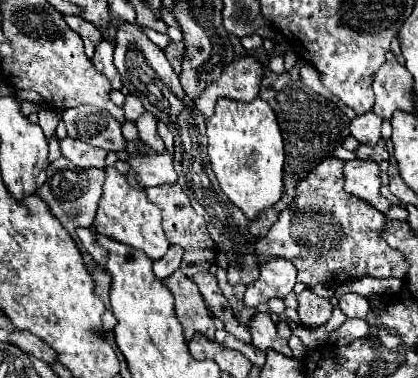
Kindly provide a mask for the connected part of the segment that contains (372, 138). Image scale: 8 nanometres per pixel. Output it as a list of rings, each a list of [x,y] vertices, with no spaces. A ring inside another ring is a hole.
[[[368,112],[368,114],[362,114],[362,116],[356,116],[350,124],[350,134],[360,142],[360,144],[368,144],[368,146],[374,146],[378,144],[380,140],[380,126],[382,126],[382,120],[374,114],[374,112]]]

